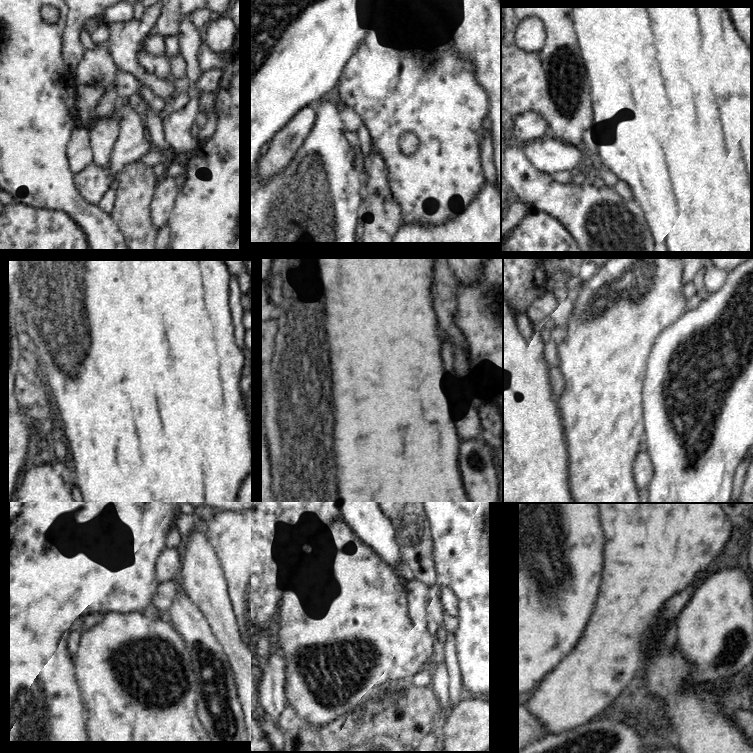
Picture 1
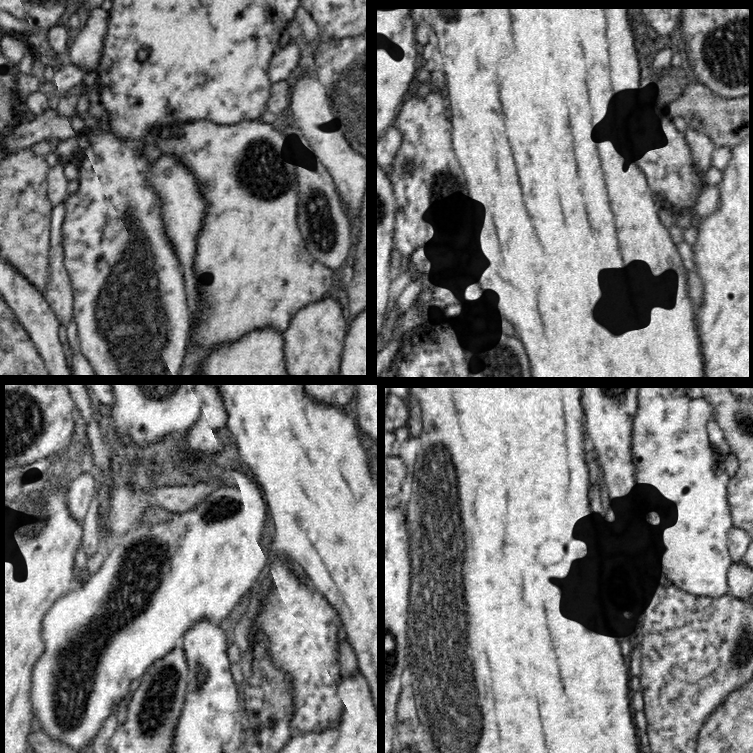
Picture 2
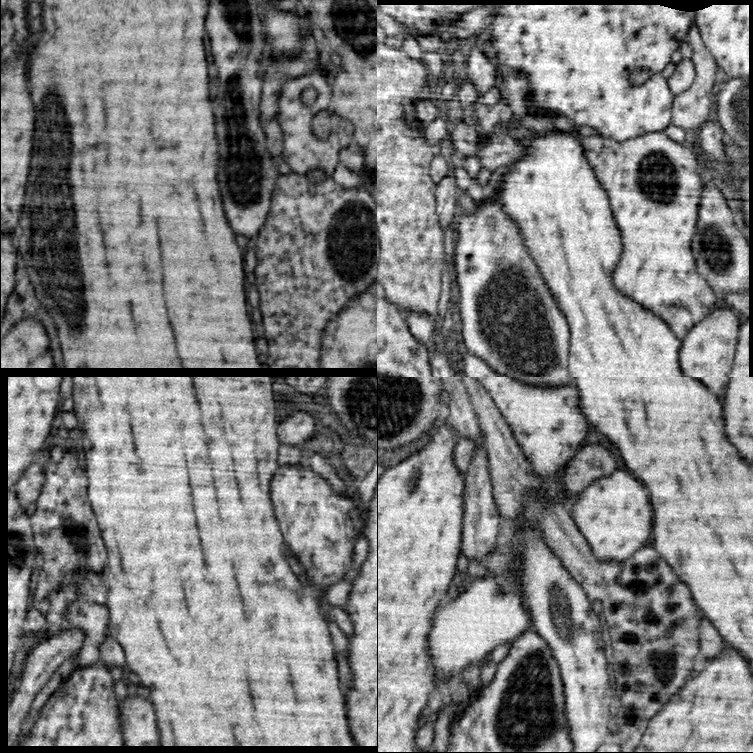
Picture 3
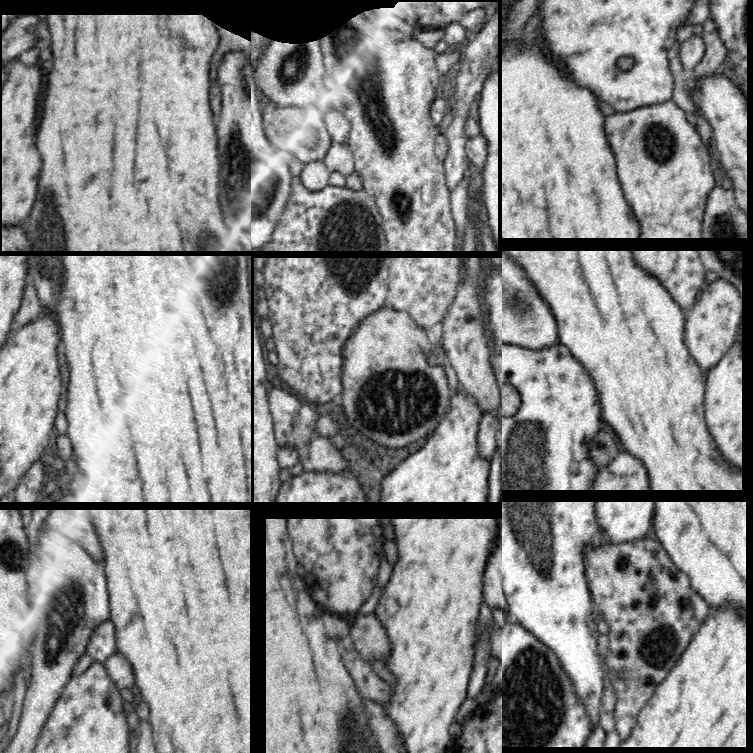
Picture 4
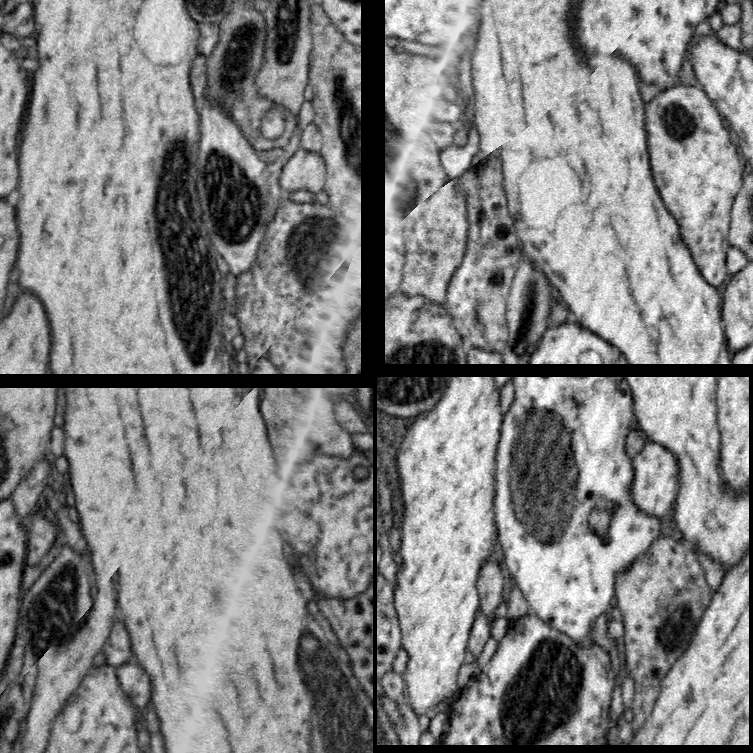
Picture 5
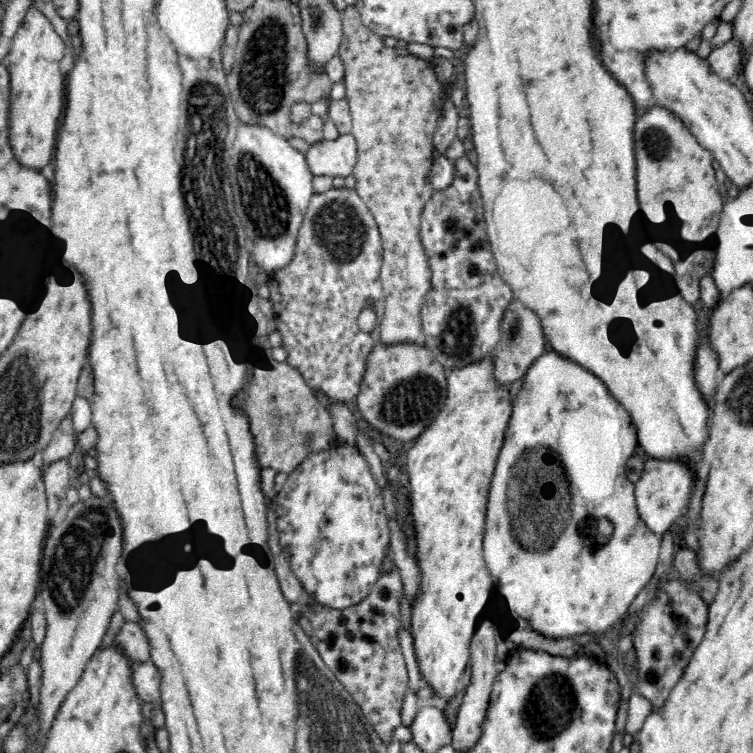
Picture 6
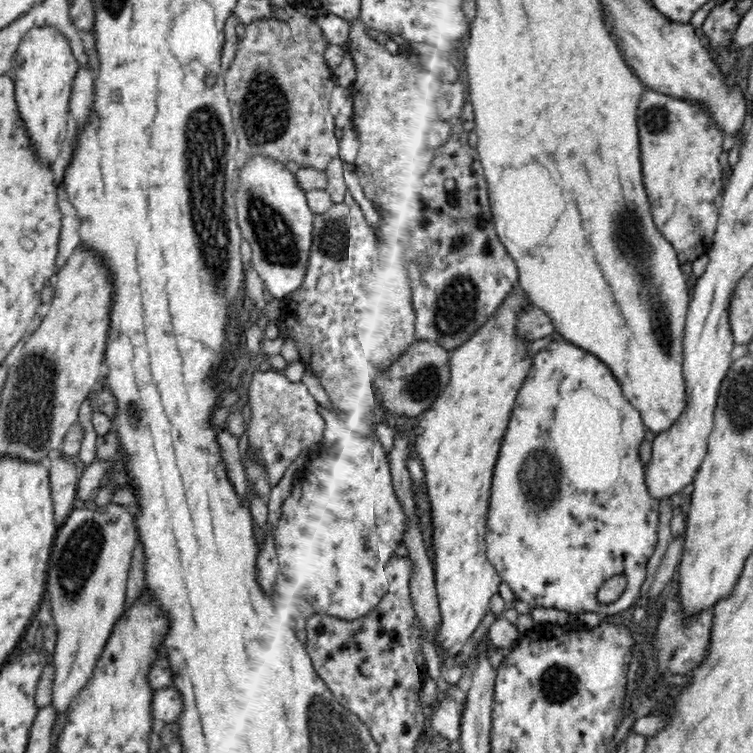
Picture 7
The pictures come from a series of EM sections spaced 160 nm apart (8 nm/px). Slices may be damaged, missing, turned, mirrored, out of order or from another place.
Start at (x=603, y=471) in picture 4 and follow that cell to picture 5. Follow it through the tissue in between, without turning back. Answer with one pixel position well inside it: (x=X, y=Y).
(x=655, y=478)

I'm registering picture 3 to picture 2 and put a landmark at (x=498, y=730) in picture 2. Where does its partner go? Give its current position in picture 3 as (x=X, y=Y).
(x=109, y=324)

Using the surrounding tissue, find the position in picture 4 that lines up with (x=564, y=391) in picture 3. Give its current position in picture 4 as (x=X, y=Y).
(x=554, y=375)

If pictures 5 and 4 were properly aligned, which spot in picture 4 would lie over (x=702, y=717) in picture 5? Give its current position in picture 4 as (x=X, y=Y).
(x=690, y=730)

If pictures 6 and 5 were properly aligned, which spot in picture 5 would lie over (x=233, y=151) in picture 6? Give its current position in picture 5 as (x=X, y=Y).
(x=205, y=165)

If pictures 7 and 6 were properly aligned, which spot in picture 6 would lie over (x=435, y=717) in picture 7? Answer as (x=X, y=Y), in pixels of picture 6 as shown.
(x=436, y=735)

